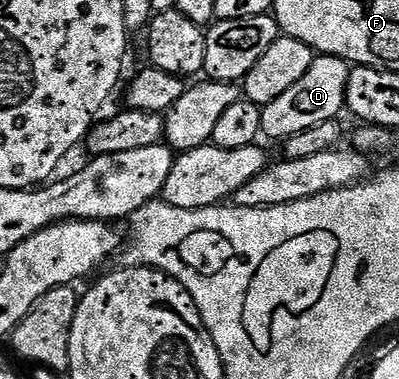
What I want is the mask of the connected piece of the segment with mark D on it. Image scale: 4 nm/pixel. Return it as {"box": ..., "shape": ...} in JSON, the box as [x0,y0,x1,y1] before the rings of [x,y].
{"box":[262,54,351,140],"shape":[[[334,54],[316,57],[309,72],[305,72],[305,76],[301,76],[301,80],[297,80],[297,84],[293,84],[289,92],[281,92],[277,100],[262,107],[263,134],[286,140],[297,132],[305,132],[309,128],[317,128],[317,124],[325,124],[325,120],[339,118],[345,110],[350,75],[351,66],[344,58],[336,58]]]}

